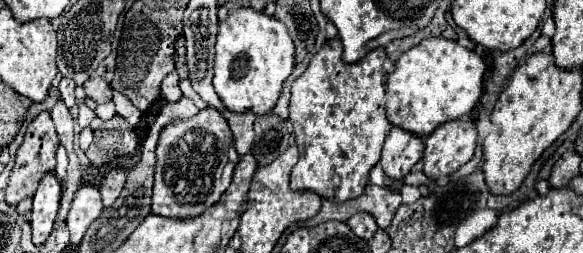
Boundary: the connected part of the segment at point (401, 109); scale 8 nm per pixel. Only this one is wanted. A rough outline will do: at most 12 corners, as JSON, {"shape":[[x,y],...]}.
{"shape":[[446,38],[404,52],[388,120],[416,136],[468,114],[484,60]]}

